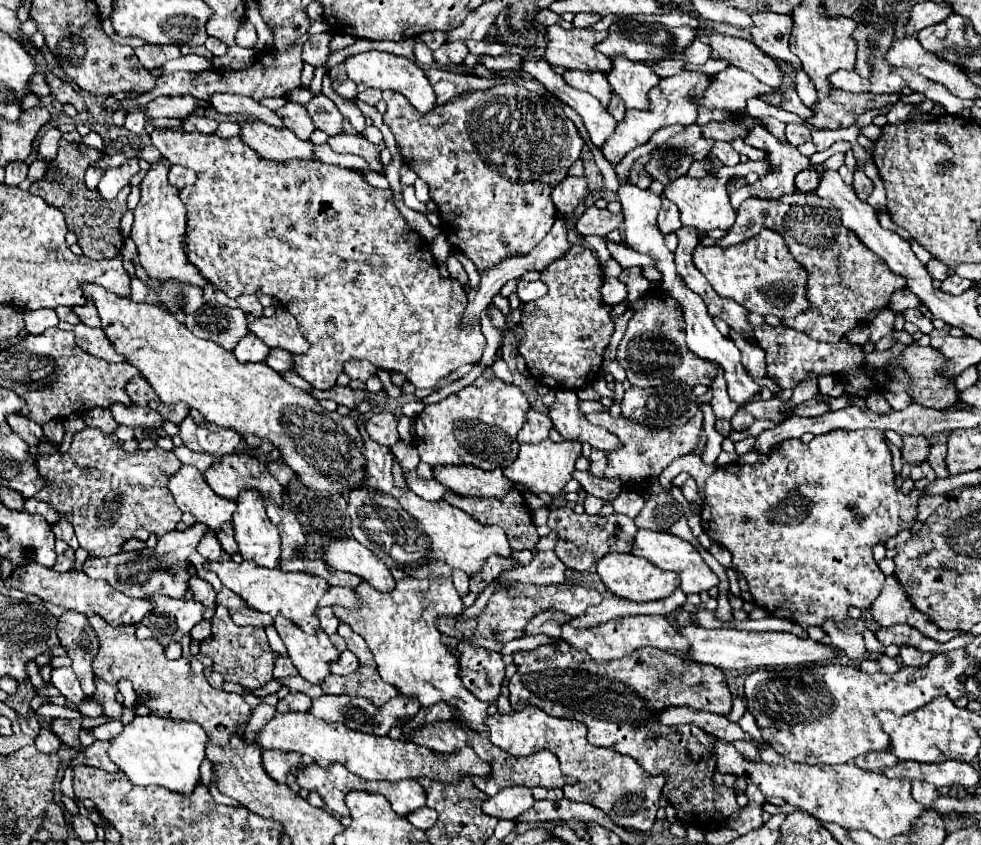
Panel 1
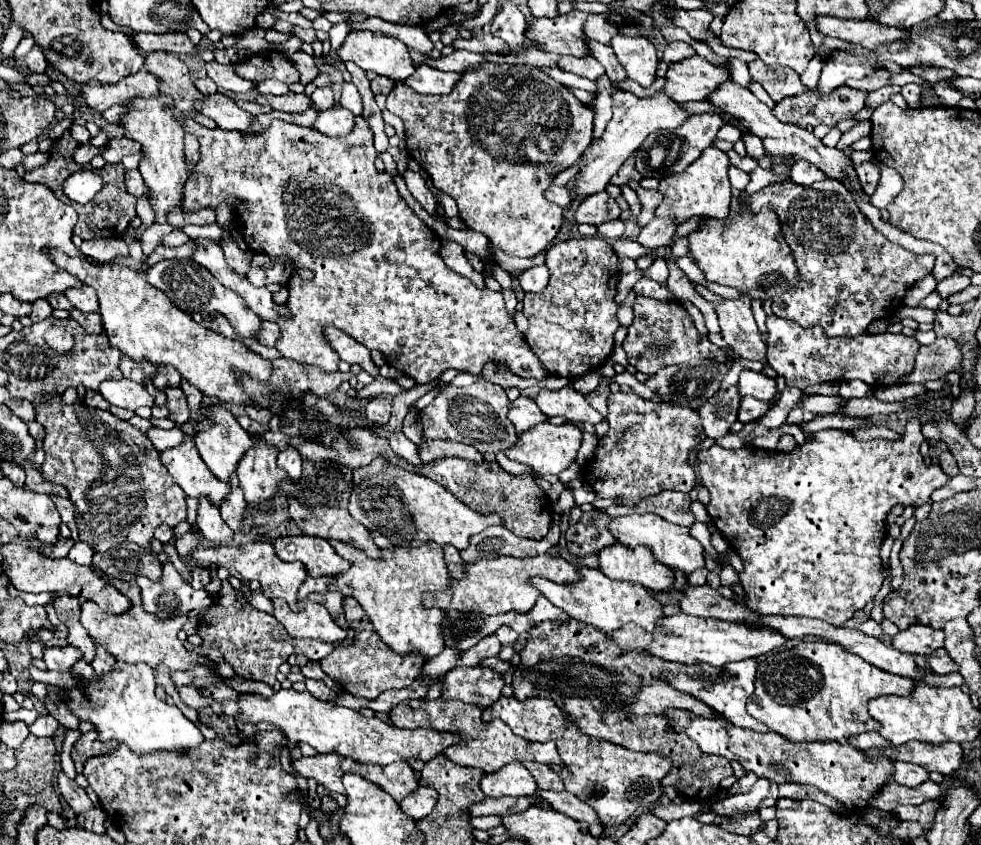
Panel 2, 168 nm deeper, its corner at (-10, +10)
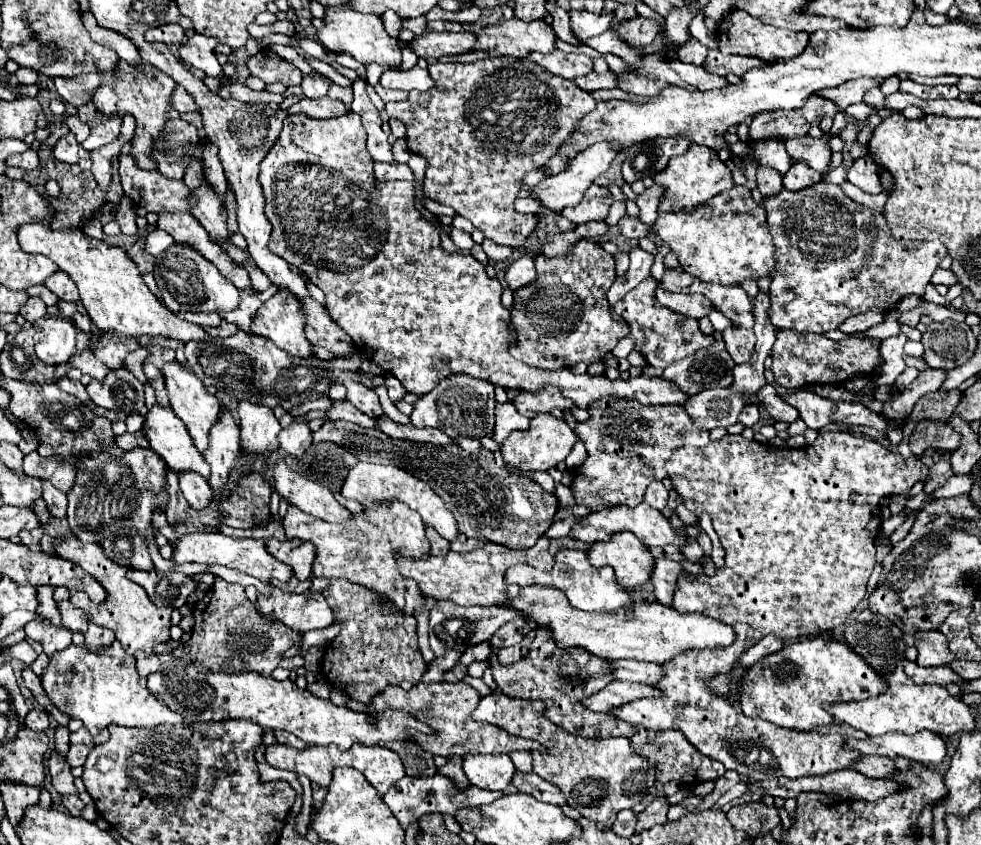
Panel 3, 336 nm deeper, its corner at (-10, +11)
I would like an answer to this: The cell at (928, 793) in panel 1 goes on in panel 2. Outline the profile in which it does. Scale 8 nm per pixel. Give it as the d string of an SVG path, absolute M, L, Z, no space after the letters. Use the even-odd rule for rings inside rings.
M899 760L895 762L895 782L913 788L925 780L927 780L927 772L923 768L909 762L899 762Z

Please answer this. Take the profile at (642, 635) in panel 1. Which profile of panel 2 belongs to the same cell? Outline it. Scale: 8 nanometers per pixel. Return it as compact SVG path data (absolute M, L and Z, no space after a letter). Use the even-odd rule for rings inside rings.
M575 566L579 580L571 582L571 584L557 584L551 582L547 578L533 578L535 588L539 588L539 592L553 602L557 608L565 610L569 614L569 618L587 622L603 632L613 632L629 622L643 626L645 630L653 630L657 626L657 620L663 616L663 606L649 594L647 588L643 588L641 584L633 584L633 582L617 582L617 580L607 580L597 568L589 568L589 566Z

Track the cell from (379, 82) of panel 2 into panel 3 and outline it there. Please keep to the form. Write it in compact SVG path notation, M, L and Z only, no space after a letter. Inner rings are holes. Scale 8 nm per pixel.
M375 85L375 91L377 91L377 95L385 101L385 103L392 101L401 101L407 98L408 92L397 89L385 89L385 87L381 87L381 85Z

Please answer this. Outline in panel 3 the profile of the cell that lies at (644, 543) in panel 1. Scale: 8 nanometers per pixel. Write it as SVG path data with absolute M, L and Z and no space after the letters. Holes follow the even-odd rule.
M639 503L637 507L627 507L627 505L617 505L611 509L601 509L601 511L593 511L587 517L583 517L577 525L571 527L569 537L585 541L585 543L597 543L597 541L609 541L609 537L623 533L623 531L631 531L635 533L639 539L643 539L643 543L647 543L649 547L665 547L665 545L675 545L677 549L687 545L687 537L681 535L671 523L669 519L665 519L659 511L655 511L653 507L647 507L647 503Z

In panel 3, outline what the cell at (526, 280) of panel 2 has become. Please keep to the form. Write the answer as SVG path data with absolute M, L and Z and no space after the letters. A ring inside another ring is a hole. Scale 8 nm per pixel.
M521 257L513 261L505 273L505 281L513 291L527 287L529 283L535 281L535 277L537 277L537 271L535 271L535 261L531 257Z

